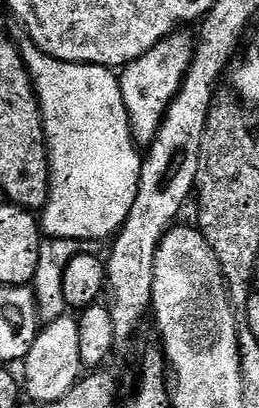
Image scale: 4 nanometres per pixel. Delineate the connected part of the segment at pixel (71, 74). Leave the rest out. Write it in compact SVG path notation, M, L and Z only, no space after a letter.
M25 40L19 46L21 57L25 59L25 67L29 70L29 76L33 79L33 89L37 91L37 100L41 103L41 119L45 121L45 140L49 144L49 196L48 204L41 211L39 221L42 233L48 238L75 239L80 242L87 240L110 239L121 229L131 207L135 204L135 196L138 195L139 176L141 175L141 164L143 161L142 151L133 139L127 104L123 104L123 92L121 91L120 77L110 67L92 66L86 62L64 62L58 58L52 58L45 54L35 43Z

